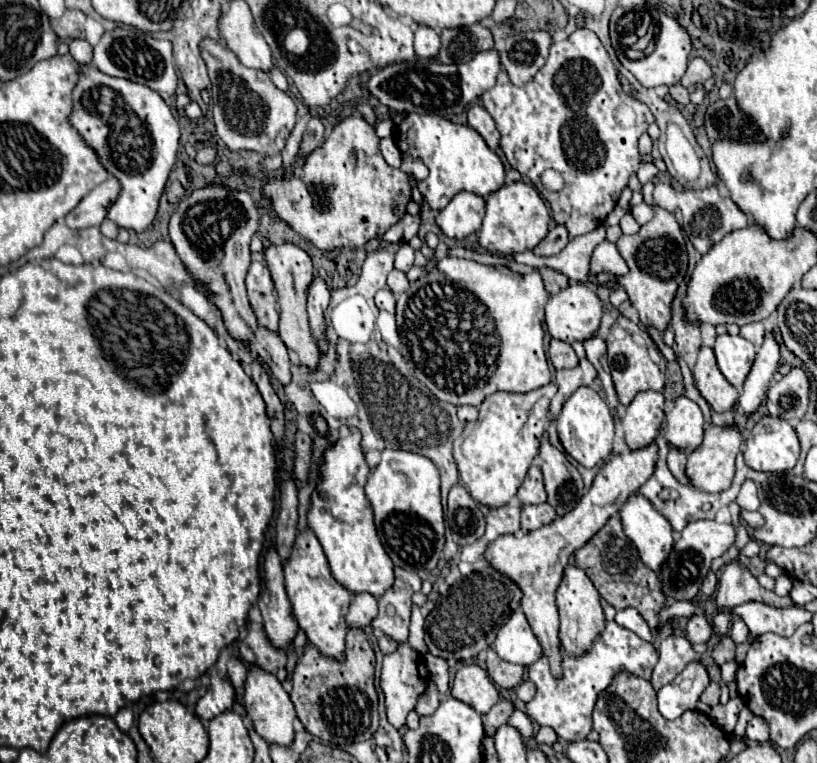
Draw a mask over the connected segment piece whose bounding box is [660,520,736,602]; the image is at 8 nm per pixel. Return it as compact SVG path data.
M698 520L688 524L680 538L674 542L674 548L666 560L666 564L660 570L660 582L662 582L662 592L668 598L668 602L674 600L692 600L706 574L710 572L710 564L714 558L720 558L732 544L734 544L736 530L732 524L718 524L714 520Z

